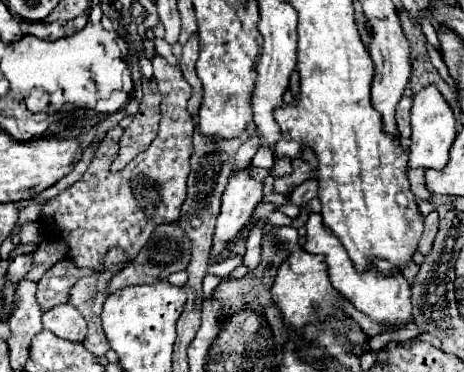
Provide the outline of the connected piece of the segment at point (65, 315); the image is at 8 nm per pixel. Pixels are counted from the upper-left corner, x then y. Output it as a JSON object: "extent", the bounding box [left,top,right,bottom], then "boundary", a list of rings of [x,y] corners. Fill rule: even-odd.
{"extent":[42,303,88,341],"boundary":[[[70,303],[56,305],[54,309],[46,311],[42,315],[42,323],[44,323],[44,329],[50,329],[52,333],[68,341],[84,341],[86,329],[88,329],[84,317]]]}

